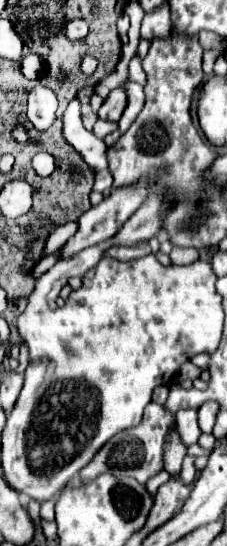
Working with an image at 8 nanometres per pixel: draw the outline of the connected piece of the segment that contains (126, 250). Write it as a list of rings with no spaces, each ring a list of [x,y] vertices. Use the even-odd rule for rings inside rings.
[[[142,242],[142,244],[136,244],[136,246],[112,246],[108,252],[104,252],[104,256],[110,256],[110,258],[122,260],[122,262],[142,258],[142,256],[148,256],[148,254],[150,254],[148,242]]]

